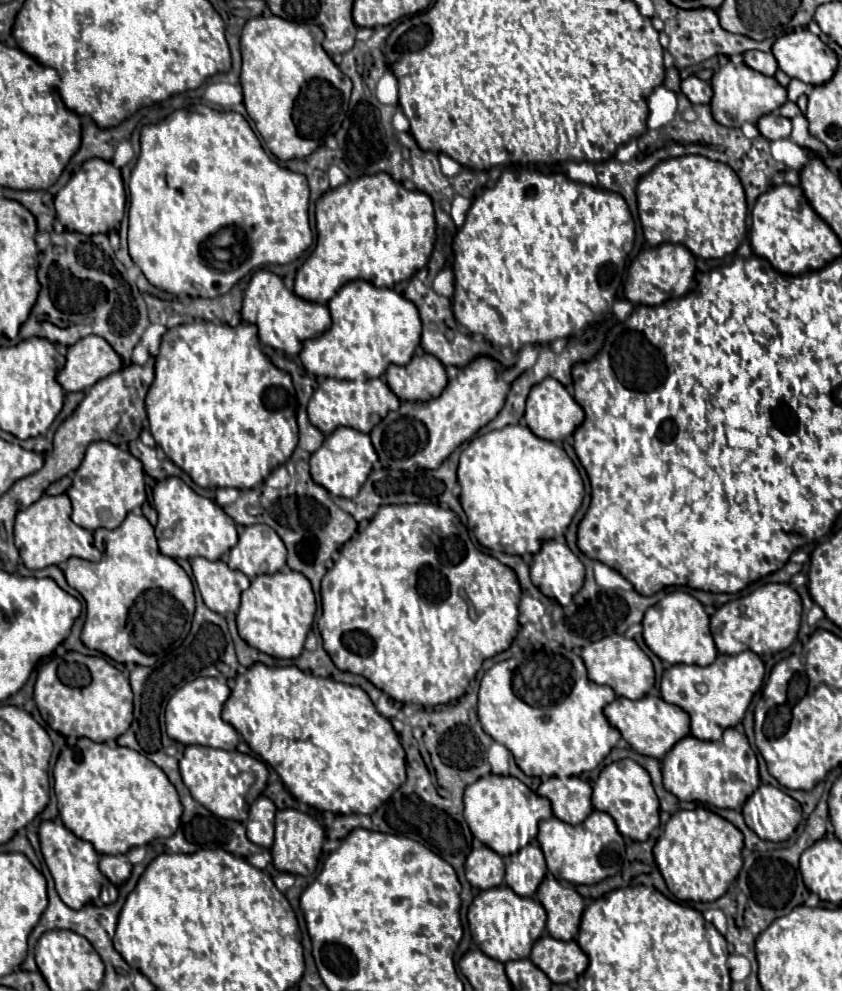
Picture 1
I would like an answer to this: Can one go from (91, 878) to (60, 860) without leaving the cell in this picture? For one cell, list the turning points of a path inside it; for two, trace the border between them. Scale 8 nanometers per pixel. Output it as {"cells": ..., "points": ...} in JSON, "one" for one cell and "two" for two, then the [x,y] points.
{"cells":"one","points":[[69,871],[66,859]]}

